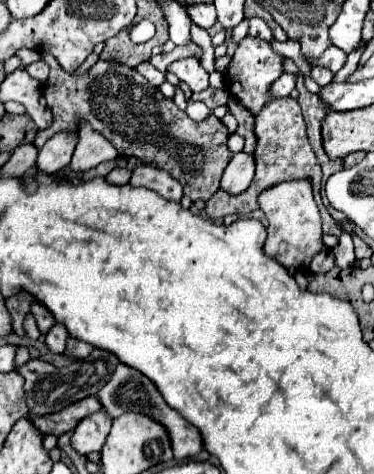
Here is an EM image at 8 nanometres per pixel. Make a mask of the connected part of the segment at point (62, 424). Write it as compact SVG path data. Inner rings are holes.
M89 397L87 401L79 401L75 405L69 405L67 409L59 411L59 413L51 413L47 417L33 417L31 415L31 423L37 427L37 431L45 437L45 435L63 435L67 431L73 431L75 425L91 415L99 411L99 401L97 397Z

